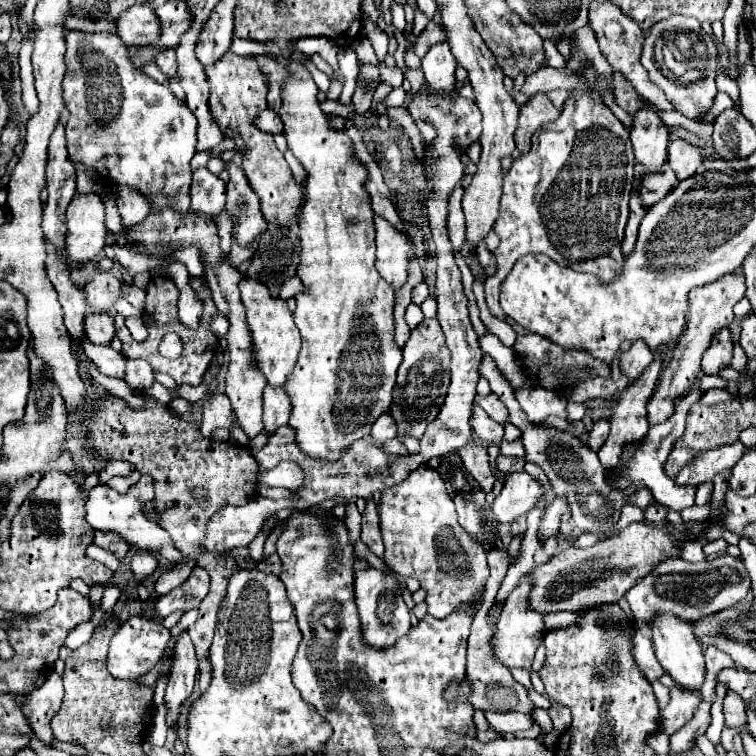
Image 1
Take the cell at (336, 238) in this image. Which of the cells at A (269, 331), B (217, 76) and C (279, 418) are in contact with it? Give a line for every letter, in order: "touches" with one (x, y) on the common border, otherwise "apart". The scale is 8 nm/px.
A: touches (299, 349)
B: touches (303, 203)
C: touches (290, 403)

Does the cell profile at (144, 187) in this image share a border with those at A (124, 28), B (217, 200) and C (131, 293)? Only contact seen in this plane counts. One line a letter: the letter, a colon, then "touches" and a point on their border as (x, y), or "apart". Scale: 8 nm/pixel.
A: touches (122, 41)
B: touches (189, 191)
C: apart

